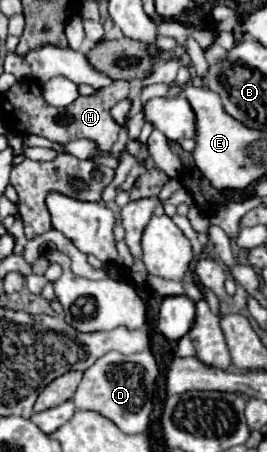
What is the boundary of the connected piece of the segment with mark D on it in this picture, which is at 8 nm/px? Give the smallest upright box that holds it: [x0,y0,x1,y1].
[73,352,159,434]

